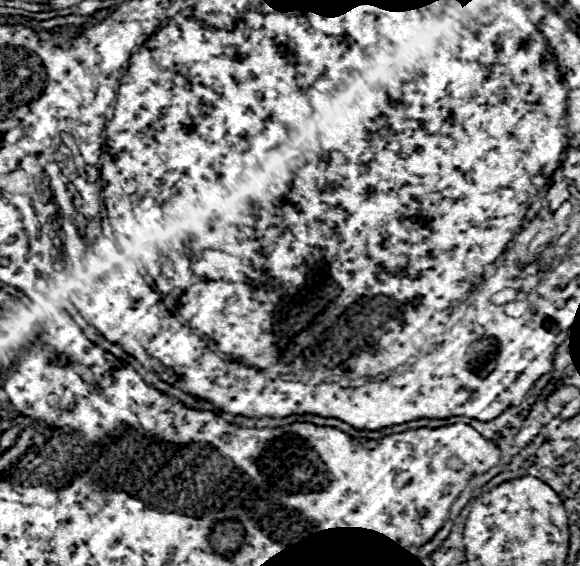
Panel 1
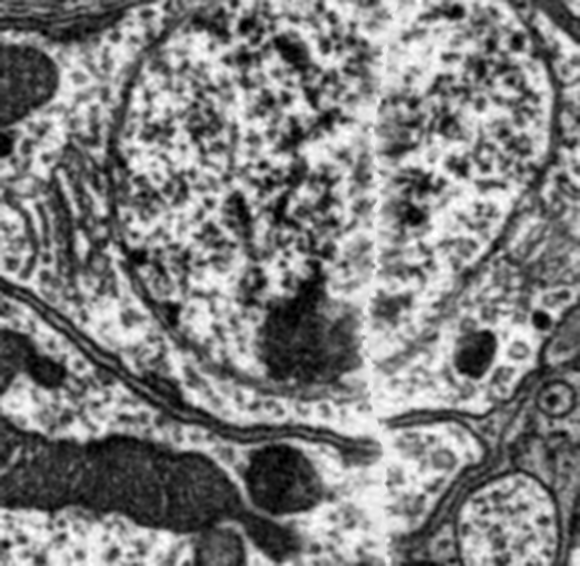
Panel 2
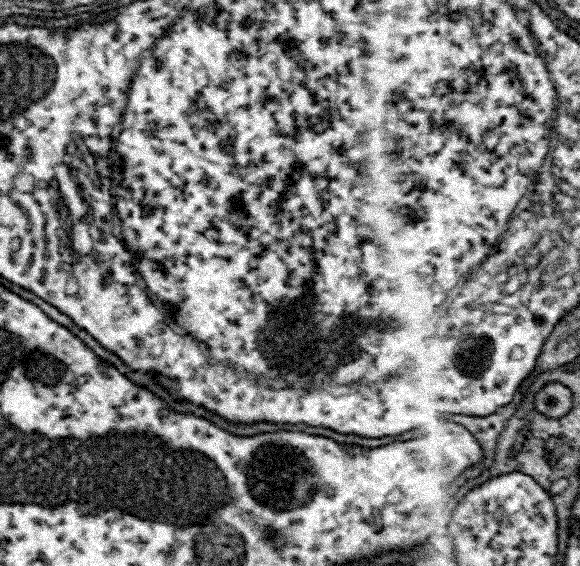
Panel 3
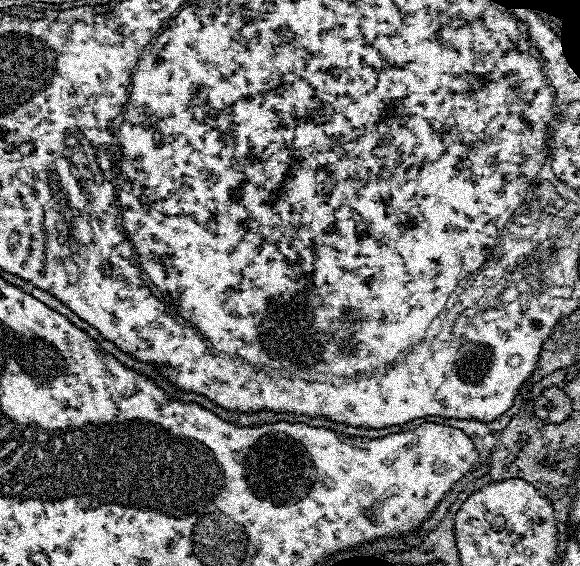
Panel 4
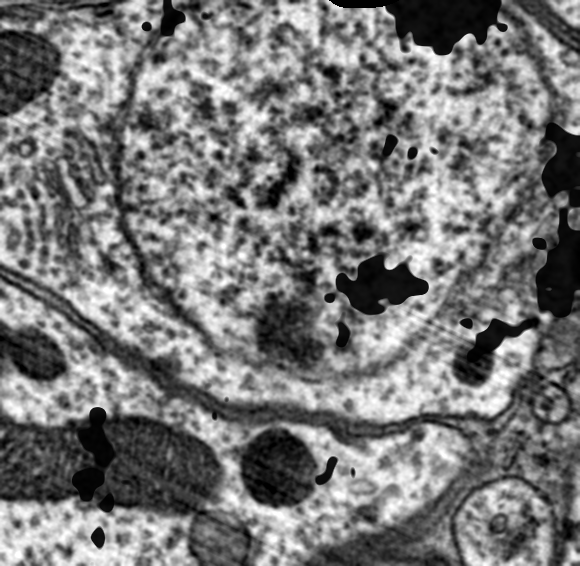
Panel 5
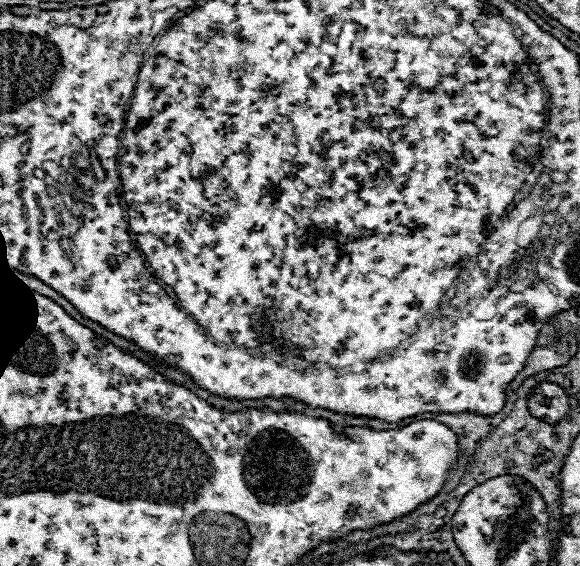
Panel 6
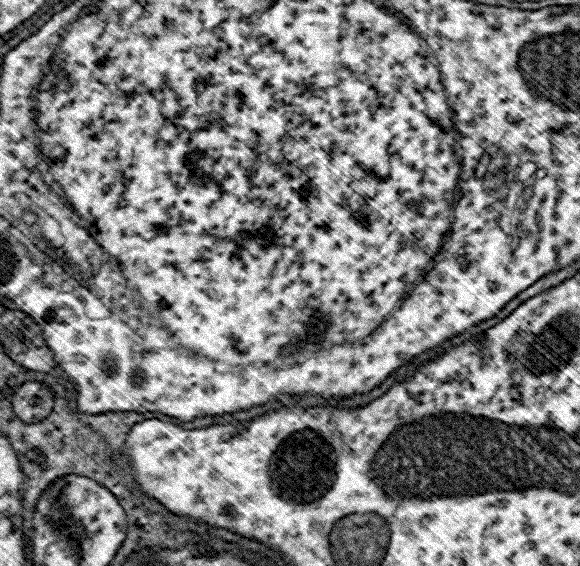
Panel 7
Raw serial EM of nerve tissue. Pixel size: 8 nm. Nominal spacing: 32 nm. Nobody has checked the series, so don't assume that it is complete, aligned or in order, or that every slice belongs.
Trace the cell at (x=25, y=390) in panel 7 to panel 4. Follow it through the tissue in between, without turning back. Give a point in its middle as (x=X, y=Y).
(x=553, y=406)

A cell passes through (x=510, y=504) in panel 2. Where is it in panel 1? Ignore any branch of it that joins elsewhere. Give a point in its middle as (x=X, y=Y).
(x=516, y=535)

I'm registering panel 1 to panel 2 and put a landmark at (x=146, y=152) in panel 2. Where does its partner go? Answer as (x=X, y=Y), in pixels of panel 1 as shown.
(x=138, y=149)

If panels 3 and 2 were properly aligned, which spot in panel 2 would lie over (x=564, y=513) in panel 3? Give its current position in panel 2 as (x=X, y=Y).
(x=564, y=511)

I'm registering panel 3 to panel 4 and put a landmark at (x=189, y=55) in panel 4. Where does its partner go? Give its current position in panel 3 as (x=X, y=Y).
(x=189, y=62)

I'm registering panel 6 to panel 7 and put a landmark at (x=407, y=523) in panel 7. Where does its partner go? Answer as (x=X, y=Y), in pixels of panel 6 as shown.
(x=172, y=523)

